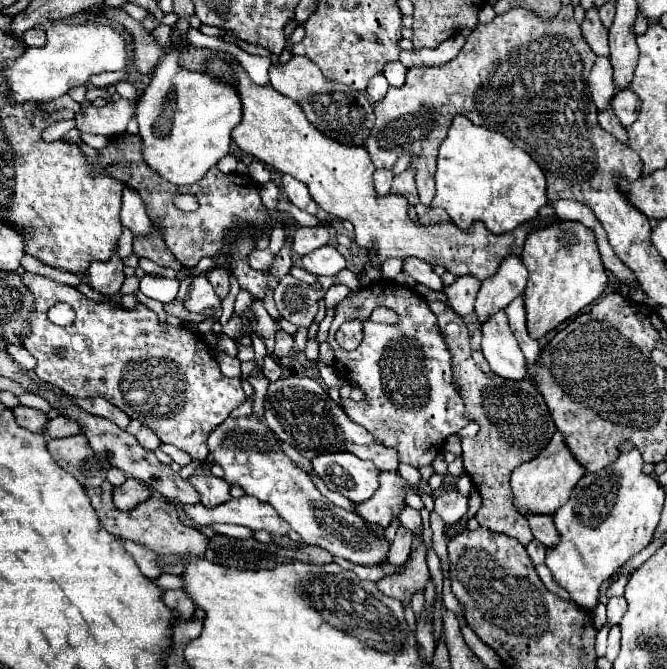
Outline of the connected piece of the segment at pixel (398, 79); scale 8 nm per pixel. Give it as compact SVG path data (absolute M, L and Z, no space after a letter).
M394 60L394 62L388 62L384 66L382 74L386 76L386 80L388 80L390 86L402 86L402 82L406 80L406 66L402 62Z

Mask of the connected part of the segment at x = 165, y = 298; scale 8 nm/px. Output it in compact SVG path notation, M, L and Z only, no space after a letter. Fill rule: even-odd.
M144 276L140 280L140 292L152 300L158 300L162 304L174 302L176 294L178 294L178 286L180 280L170 280L170 278L152 278L152 276Z

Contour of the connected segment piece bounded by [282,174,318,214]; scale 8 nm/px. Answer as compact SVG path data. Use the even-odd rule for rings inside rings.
M284 174L284 176L282 176L282 188L284 188L288 200L290 200L296 208L306 210L308 214L316 214L316 212L318 212L318 206L316 206L316 202L312 200L312 196L308 194L308 188L306 188L304 182L300 182L300 180Z

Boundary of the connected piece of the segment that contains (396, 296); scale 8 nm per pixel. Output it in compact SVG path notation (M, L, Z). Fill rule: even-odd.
M382 280L346 296L336 306L328 344L334 346L334 368L338 374L368 394L368 402L342 400L340 406L346 416L364 426L386 446L396 448L402 464L416 468L430 464L442 450L444 440L468 424L468 418L464 418L464 402L452 386L452 360L446 340L438 328L436 314L412 288ZM382 304L398 312L400 324L388 326L370 322L372 310ZM354 306L358 306L358 312L352 310ZM346 320L360 320L364 332L360 346L352 352L340 348L334 338L336 330Z

